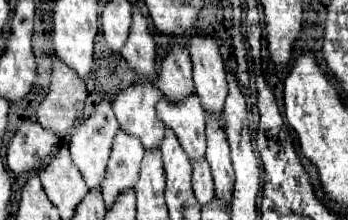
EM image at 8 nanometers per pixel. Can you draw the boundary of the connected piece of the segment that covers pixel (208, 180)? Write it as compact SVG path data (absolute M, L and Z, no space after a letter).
M205 158L193 162L193 190L195 190L195 196L197 196L199 204L207 204L215 196L211 168L209 168Z

